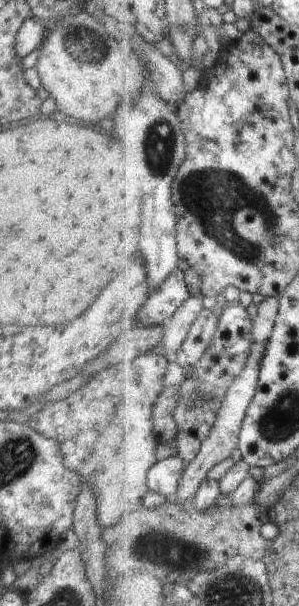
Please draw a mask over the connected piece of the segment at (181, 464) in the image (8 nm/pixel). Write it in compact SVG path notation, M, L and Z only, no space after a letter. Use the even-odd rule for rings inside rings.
M176 455L161 459L151 469L148 484L151 486L155 499L166 499L180 490L188 464L183 457Z

